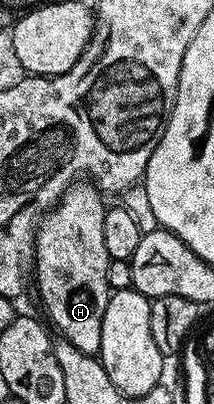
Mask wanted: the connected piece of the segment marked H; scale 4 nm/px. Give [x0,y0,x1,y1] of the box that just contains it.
[34,183,112,355]

